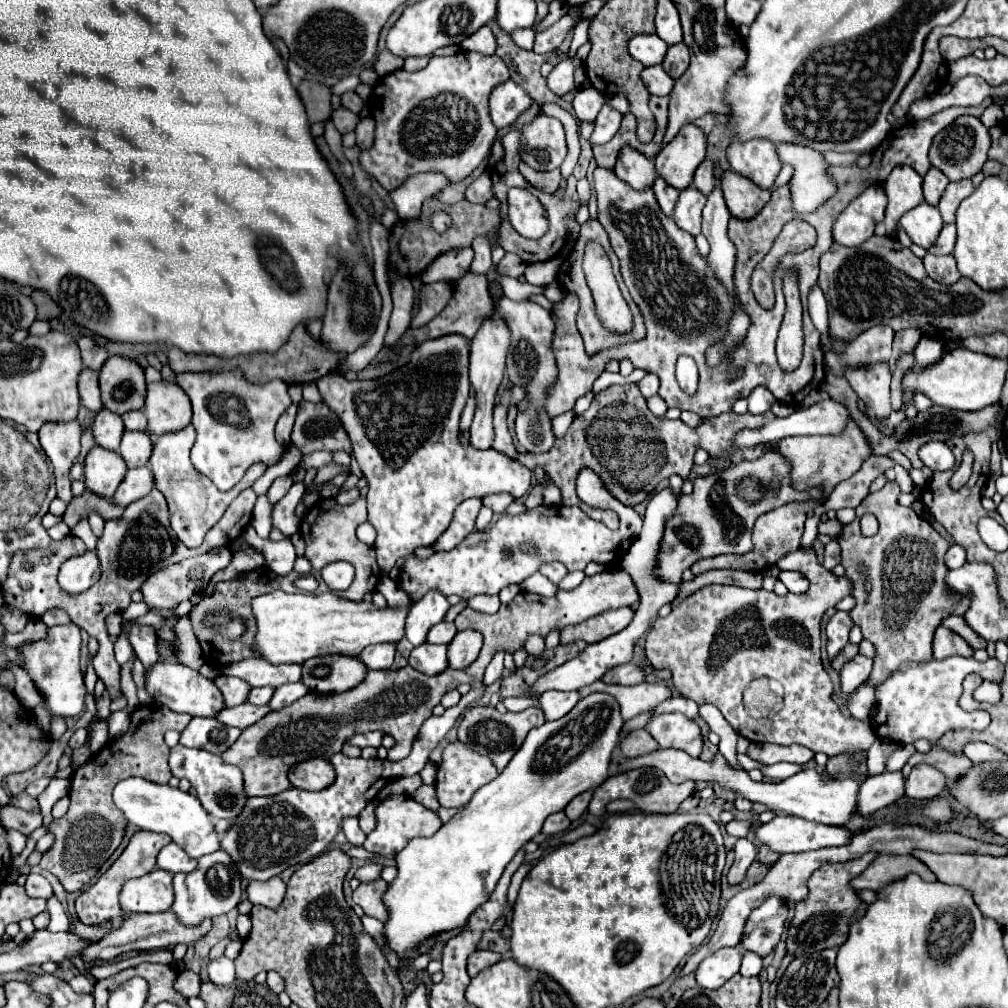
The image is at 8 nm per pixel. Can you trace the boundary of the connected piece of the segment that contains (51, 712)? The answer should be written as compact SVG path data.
M76 624L66 626L52 626L48 628L48 636L36 642L28 642L18 646L24 662L24 672L32 678L34 686L44 698L44 704L38 704L32 708L32 716L36 726L46 734L50 732L50 722L54 716L74 716L76 712L82 712L86 696L84 674L80 668L80 628Z

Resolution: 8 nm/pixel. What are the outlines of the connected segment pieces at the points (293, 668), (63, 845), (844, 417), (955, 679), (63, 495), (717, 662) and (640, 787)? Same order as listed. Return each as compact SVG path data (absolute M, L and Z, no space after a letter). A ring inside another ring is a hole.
M244 658L240 662L232 662L222 666L224 676L238 676L250 686L272 686L278 688L288 682L298 682L302 666L300 664L284 664L272 666L262 658Z
M140 706L130 718L128 732L122 738L108 742L72 774L70 808L62 818L54 820L48 826L48 830L54 832L56 842L40 860L40 866L52 872L66 892L80 892L86 888L96 876L98 868L122 842L126 818L112 804L114 786L130 776L142 776L156 784L168 784L172 772L168 768L170 748L164 742L164 734L166 730L184 730L190 718L192 716L178 714L168 708Z
M822 400L810 408L798 408L794 414L786 416L786 418L778 418L774 420L770 426L764 426L760 430L744 430L736 436L736 446L754 446L754 444L766 444L766 442L778 442L786 436L810 436L810 434L842 434L846 430L850 422L850 414L848 408L840 402L834 400Z
M946 658L932 660L924 666L904 664L892 678L876 688L878 714L872 720L872 726L880 738L888 738L892 742L916 742L920 738L928 742L936 742L950 730L986 730L990 724L990 714L986 710L964 712L958 706L962 694L962 680L966 674L980 674L988 682L1002 684L1004 666L990 658L988 662L976 662L974 658Z
M66 422L66 424L48 424L40 428L40 444L46 452L48 460L54 466L54 478L56 478L56 496L64 502L72 498L70 492L70 466L74 464L78 452L80 452L80 424Z
M802 548L802 550L796 550L791 552L784 558L781 558L776 566L781 570L793 570L799 571L809 579L810 586L808 592L804 594L796 595L788 593L788 596L778 596L774 592L768 592L764 588L760 590L750 590L750 588L740 588L740 586L726 586L726 584L712 584L712 586L704 586L702 590L690 594L684 602L680 602L680 606L676 606L666 618L658 618L654 622L654 626L650 628L648 636L646 636L646 656L648 660L652 662L654 668L662 670L662 668L668 668L672 672L672 684L674 688L684 696L684 698L690 698L698 704L712 704L716 706L722 716L732 724L732 728L748 738L750 742L774 742L774 744L802 744L806 748L810 748L812 752L824 752L828 756L836 756L836 754L842 754L842 752L848 752L848 750L868 750L872 746L872 742L876 740L876 734L874 730L870 728L870 724L866 722L860 722L856 718L848 718L840 712L838 704L832 700L832 682L830 682L830 676L826 674L826 670L822 668L822 660L820 660L820 620L822 616L834 608L844 596L852 594L852 580L846 578L846 576L834 576L830 570L826 570L818 556L816 556L816 550L814 548Z
M636 768L636 770L628 770L628 772L622 772L618 776L610 776L604 786L598 786L594 790L594 796L590 800L590 806L588 806L588 812L590 814L604 814L604 808L608 802L616 800L616 798L628 798L632 800L638 810L642 812L654 812L654 814L672 814L678 810L678 804L682 800L686 800L690 794L694 794L694 782L688 780L688 782L682 782L682 784L672 784L662 770L658 768Z

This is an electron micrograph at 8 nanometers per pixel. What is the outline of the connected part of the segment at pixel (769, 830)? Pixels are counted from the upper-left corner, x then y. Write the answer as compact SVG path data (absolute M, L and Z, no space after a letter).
M774 816L768 824L756 828L756 840L778 854L806 852L826 846L842 846L852 838L846 828L826 826L818 822L808 822L796 816Z

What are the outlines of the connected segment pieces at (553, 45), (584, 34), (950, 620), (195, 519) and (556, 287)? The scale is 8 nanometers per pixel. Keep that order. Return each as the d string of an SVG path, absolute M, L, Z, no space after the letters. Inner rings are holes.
M566 14L562 16L556 24L552 24L550 28L542 30L536 34L536 40L534 40L534 52L538 54L546 54L546 52L554 52L558 50L558 46L564 42L568 30L572 30L574 22L572 18Z
M592 18L582 19L582 22L574 28L574 40L572 40L572 46L570 46L568 56L574 56L574 52L576 52L580 46L584 46L584 44L588 42L588 29L591 21Z
M946 616L944 620L942 620L942 626L946 626L946 628L950 628L952 632L956 632L958 636L962 636L974 650L980 650L980 648L986 648L986 642L984 642L984 638L980 638L966 622L964 622L964 618L962 616Z
M188 424L184 430L172 432L172 434L162 434L160 438L156 438L154 442L154 450L150 456L150 470L154 476L154 488L160 490L166 496L168 508L170 508L170 526L176 532L178 540L188 546L188 548L196 548L202 544L204 534L222 518L222 514L226 512L226 508L230 506L230 502L248 486L252 486L252 482L256 478L260 478L266 470L264 464L254 464L246 470L244 478L228 492L220 492L216 490L216 486L204 476L200 474L192 462L190 462L190 448L196 440L196 432L194 426Z
M552 282L550 286L544 288L544 296L546 296L550 302L560 302L560 300L566 296L566 292L564 292L564 288L562 288L558 282Z

